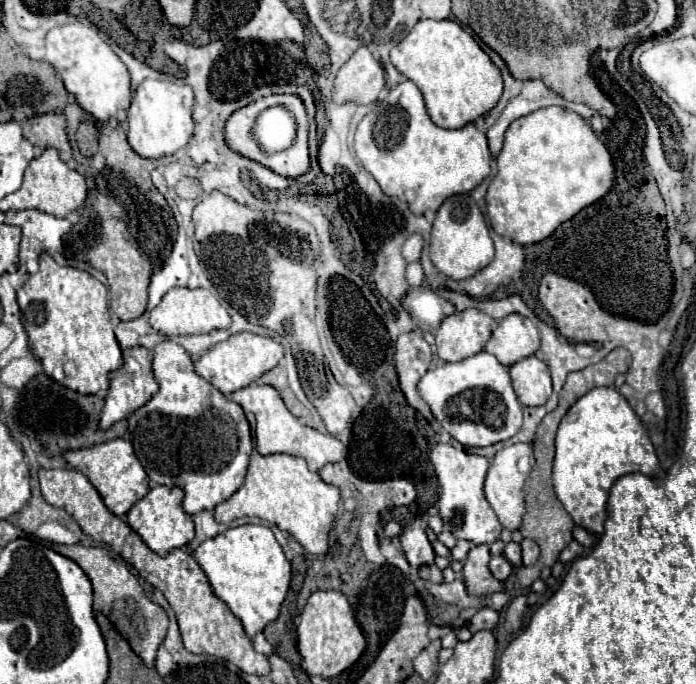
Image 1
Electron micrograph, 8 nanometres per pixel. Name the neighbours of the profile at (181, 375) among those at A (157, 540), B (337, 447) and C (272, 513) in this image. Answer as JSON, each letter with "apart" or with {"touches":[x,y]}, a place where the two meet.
{"A":{"touches":[182,499]},"B":{"touches":[237,403]},"C":{"touches":[241,484]}}

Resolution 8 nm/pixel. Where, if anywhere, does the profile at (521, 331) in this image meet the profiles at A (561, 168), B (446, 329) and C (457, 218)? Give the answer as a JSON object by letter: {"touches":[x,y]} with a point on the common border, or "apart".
{"A":"apart","B":{"touches":[490,335]},"C":"apart"}

